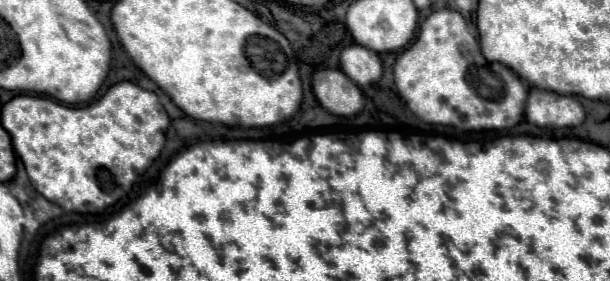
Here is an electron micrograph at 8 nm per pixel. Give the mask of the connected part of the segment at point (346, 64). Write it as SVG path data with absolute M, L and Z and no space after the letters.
M360 44L344 48L344 52L340 54L340 68L360 86L374 84L382 76L380 56Z

